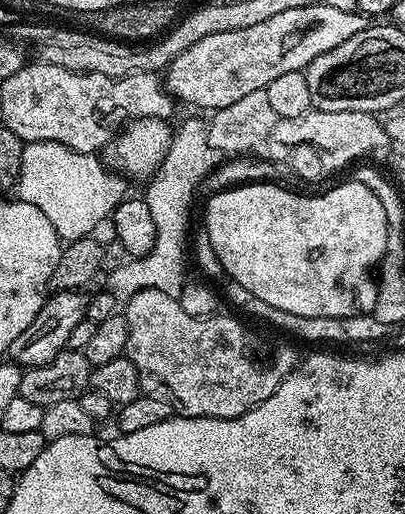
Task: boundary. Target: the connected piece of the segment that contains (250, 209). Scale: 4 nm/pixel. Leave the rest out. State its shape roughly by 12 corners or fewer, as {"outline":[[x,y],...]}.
{"outline":[[354,178],[207,204],[219,264],[267,308],[374,313],[385,210]]}

